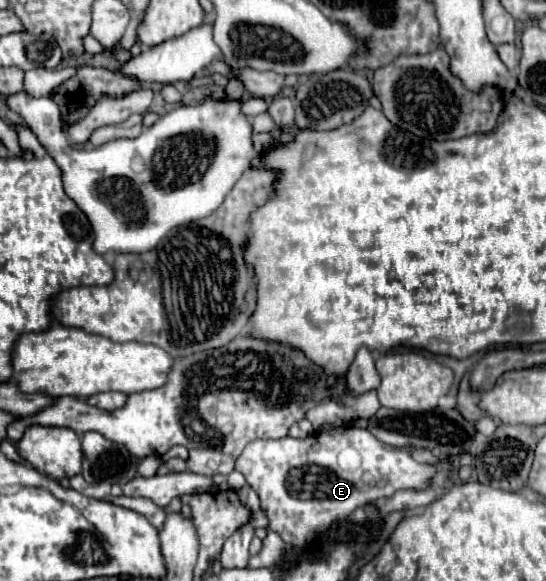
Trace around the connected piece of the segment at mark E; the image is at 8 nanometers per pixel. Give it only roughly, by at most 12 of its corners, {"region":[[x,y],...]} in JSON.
{"region":[[344,425],[256,439],[234,469],[288,547],[434,465]]}

